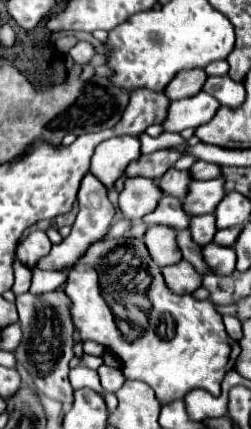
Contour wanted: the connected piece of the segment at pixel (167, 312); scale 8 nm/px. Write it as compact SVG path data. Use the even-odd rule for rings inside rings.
M120 237L94 241L82 255L82 271L68 273L68 299L72 303L72 321L82 335L82 341L92 339L112 349L124 363L124 377L148 383L162 405L182 399L186 391L196 387L202 387L212 395L220 395L220 383L228 373L226 365L232 353L222 315L210 299L198 301L192 295L172 293L164 283L160 265L152 261L142 239ZM118 321L124 321L124 327L118 327Z

